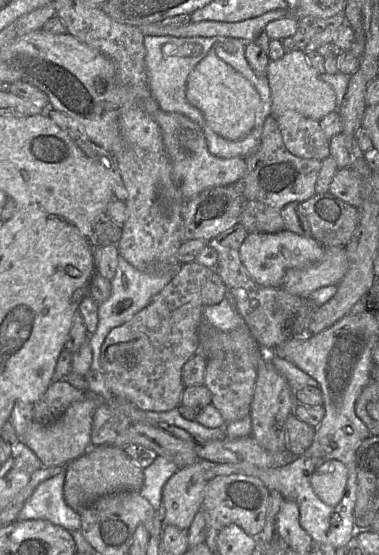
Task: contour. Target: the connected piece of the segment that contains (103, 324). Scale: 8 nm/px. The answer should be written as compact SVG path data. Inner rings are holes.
M121 255L118 257L118 265L114 278L110 281L112 291L110 296L98 306L98 326L96 331L89 335L89 342L92 350L92 362L90 369L85 374L85 379L89 384L89 391L93 392L96 398L107 402L113 397L108 389L100 365L101 347L108 333L129 321L135 314L145 308L152 298L163 290L163 288L173 279L176 272L183 264L178 262L173 265L157 266L153 269L141 271L129 264Z

